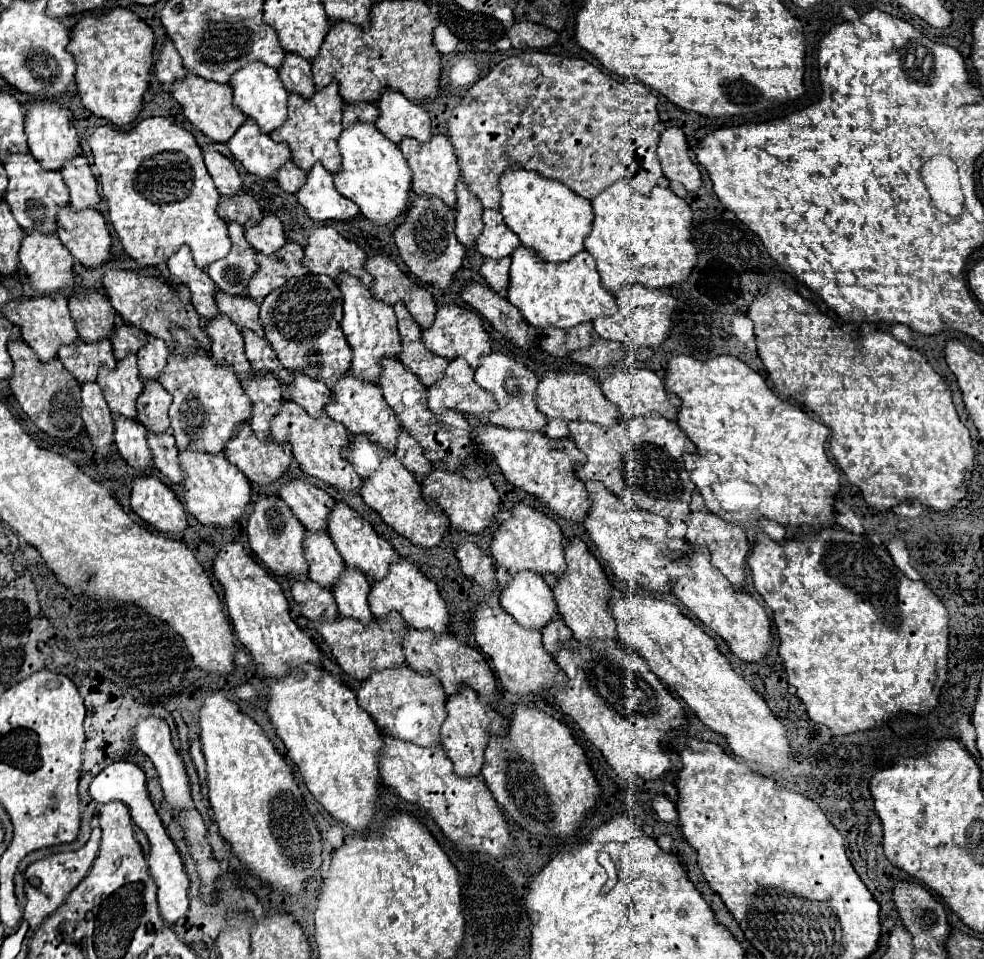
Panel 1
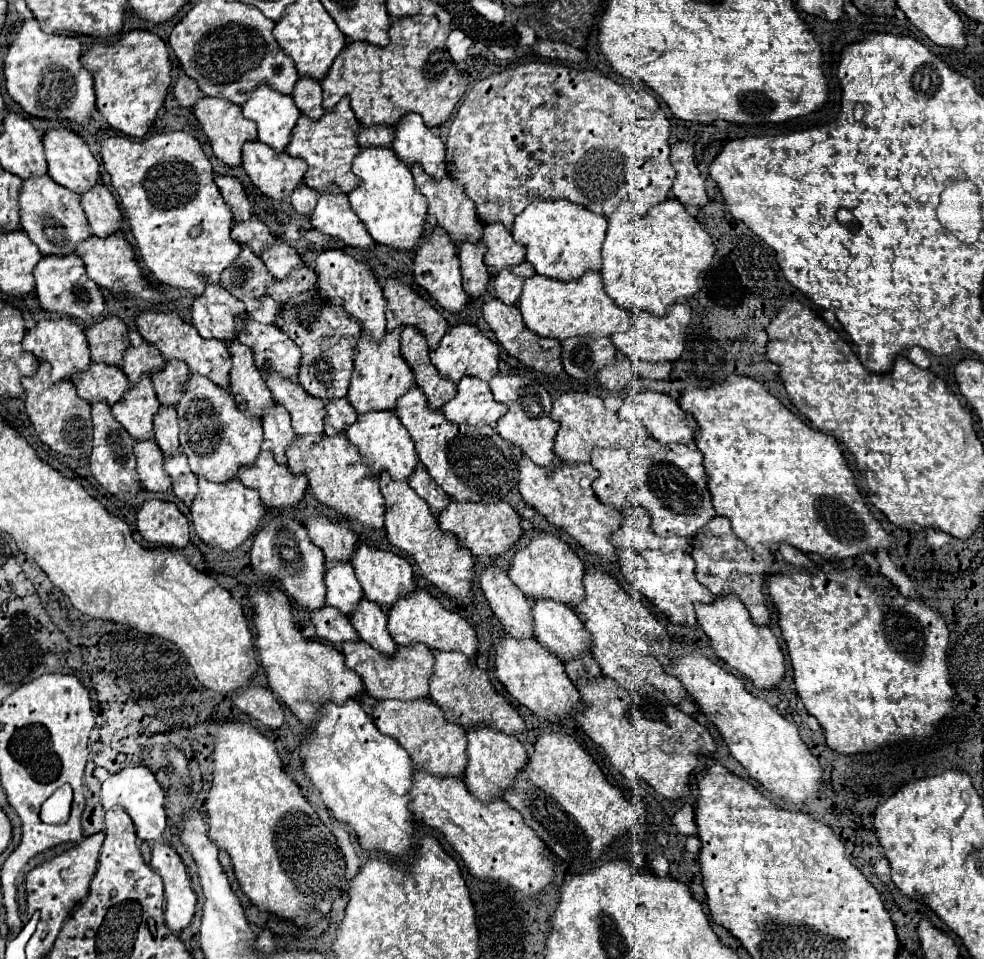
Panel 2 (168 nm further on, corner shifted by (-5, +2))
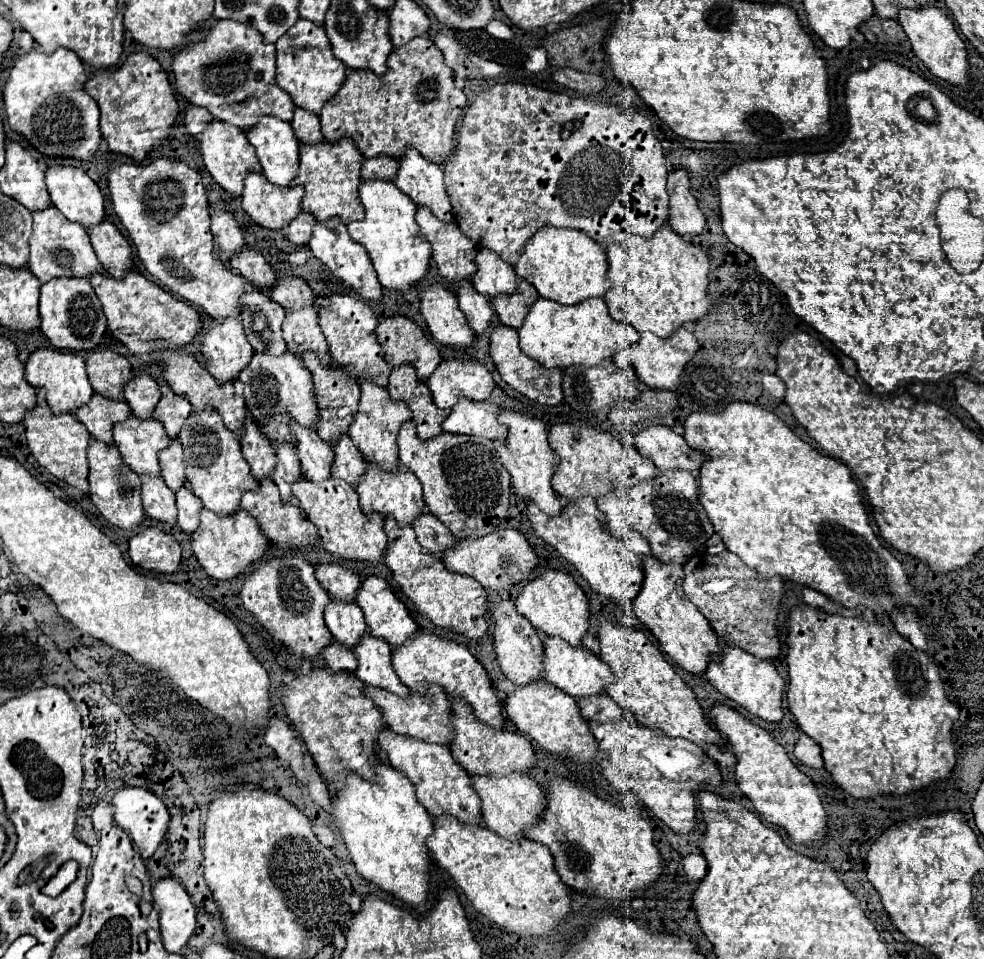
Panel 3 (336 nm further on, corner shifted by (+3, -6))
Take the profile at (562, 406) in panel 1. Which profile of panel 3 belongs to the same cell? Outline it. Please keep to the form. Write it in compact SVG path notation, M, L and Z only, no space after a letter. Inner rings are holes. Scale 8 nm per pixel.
M556 424L548 434L550 448L554 450L558 464L552 478L552 486L558 496L568 502L580 500L584 496L600 498L608 494L612 488L630 488L642 480L652 480L658 474L652 462L638 454L638 450L624 448L614 436L602 434L594 428L574 426L574 424Z

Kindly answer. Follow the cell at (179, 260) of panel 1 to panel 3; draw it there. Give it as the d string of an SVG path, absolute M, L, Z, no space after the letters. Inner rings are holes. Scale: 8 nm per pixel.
M224 318L204 334L202 356L206 370L218 382L234 382L240 370L250 364L254 350L246 340L238 318Z

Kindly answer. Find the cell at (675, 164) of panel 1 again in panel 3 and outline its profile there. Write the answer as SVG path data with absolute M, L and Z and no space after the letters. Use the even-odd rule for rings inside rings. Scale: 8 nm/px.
M674 170L668 176L668 194L670 194L670 218L668 224L680 236L692 234L698 236L704 226L706 218L698 208L696 198L690 192L690 180L684 170Z

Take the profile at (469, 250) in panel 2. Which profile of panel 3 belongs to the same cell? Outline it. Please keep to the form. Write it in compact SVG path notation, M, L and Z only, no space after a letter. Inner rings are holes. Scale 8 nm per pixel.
M464 280L458 290L458 302L470 328L476 332L476 336L482 336L490 328L490 318L494 314L488 298L478 294L470 280Z

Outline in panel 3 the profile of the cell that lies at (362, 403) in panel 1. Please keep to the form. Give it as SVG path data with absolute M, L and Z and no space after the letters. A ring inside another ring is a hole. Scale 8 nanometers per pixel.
M370 464L368 472L362 476L360 484L356 486L356 492L360 496L360 506L366 516L380 514L380 516L392 516L402 526L414 524L420 514L424 514L424 498L422 498L422 486L418 484L418 478L412 472L406 472L398 468L398 472L384 472L376 464Z

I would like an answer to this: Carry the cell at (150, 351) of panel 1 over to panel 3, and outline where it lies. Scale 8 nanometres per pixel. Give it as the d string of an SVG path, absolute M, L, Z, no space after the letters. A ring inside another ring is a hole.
M168 392L160 398L156 412L154 412L154 418L158 422L162 422L166 434L170 438L178 438L178 434L184 428L190 412L192 412L192 406L188 404L186 398L180 398L174 392Z

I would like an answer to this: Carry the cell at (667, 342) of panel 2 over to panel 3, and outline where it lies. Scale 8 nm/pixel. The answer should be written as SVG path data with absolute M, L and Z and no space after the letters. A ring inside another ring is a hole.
M678 328L676 334L672 334L666 340L660 340L654 334L642 334L636 344L628 346L628 350L622 350L620 354L613 356L613 361L620 369L625 369L627 363L632 364L640 382L644 382L648 388L674 392L680 386L680 374L682 374L684 366L696 356L696 352L698 352L698 342L696 342L694 334L686 328Z

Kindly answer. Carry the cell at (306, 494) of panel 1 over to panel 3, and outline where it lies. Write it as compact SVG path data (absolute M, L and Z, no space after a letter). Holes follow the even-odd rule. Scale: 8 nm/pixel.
M318 564L316 578L320 586L336 600L356 600L356 592L360 590L360 576L346 570L340 564Z

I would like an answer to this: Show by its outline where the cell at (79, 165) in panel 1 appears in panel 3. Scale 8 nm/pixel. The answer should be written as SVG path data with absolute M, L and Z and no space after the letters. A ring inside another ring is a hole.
M104 220L102 224L92 226L88 230L88 236L92 240L98 260L110 276L124 278L124 272L128 272L128 268L134 268L130 242L118 232L114 224Z

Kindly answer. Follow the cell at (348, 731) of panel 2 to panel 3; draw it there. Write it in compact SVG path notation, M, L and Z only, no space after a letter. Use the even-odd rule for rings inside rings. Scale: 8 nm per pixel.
M376 764L376 778L374 782L366 782L354 772L346 776L346 788L336 794L332 800L332 818L338 824L342 838L350 850L352 862L362 878L376 884L378 888L390 892L394 898L402 900L404 904L416 908L420 914L426 910L426 900L430 894L430 850L426 848L426 838L434 832L434 824L430 814L418 804L412 782L392 766Z

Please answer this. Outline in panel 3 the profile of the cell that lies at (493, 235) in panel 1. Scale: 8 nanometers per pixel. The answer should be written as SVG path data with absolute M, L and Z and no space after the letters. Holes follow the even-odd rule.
M480 248L476 254L478 272L472 278L474 288L486 296L494 298L500 294L514 294L518 288L518 276L512 266L508 266L500 256L494 256L492 250Z

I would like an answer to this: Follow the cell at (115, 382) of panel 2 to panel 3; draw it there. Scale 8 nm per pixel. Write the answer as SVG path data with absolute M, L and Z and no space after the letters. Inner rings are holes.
M94 394L92 400L86 406L78 408L74 416L78 418L78 422L82 422L88 428L88 432L96 440L100 440L108 446L114 446L112 428L114 428L114 424L128 420L130 414L132 414L132 410L126 402L108 400L100 394Z

